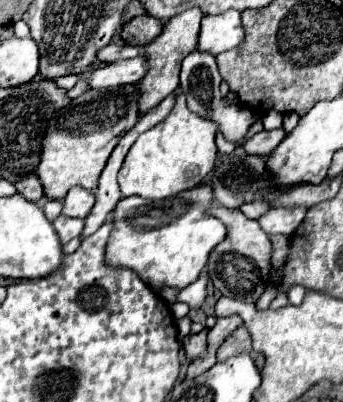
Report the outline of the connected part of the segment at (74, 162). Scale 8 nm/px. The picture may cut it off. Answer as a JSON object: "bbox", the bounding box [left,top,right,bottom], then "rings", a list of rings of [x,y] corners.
{"bbox":[36,84,138,200],"rings":[[[136,84],[88,90],[70,100],[66,108],[56,112],[44,134],[40,164],[36,174],[44,186],[44,196],[50,200],[64,200],[72,186],[94,190],[104,170],[104,164],[118,140],[138,122],[138,88]]]}

